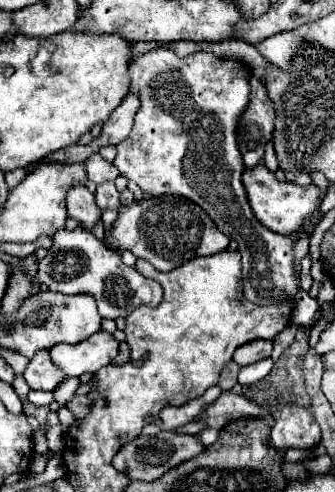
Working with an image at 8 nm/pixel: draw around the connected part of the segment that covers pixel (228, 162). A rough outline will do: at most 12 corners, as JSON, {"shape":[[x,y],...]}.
{"shape":[[206,51],[130,63],[142,105],[120,175],[200,205],[242,293],[300,291],[294,241],[258,223],[236,127],[248,69]]}

